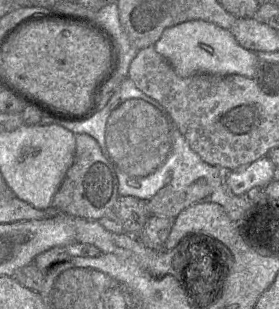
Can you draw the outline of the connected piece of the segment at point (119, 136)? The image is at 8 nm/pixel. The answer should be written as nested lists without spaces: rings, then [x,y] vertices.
[[[130,78],[122,81],[107,104],[94,115],[80,121],[51,120],[47,117],[46,125],[58,124],[74,134],[88,134],[98,142],[117,175],[121,197],[149,201],[166,186],[188,187],[199,179],[206,179],[212,192],[223,185],[225,172],[204,162],[191,149],[169,112],[140,91]]]

